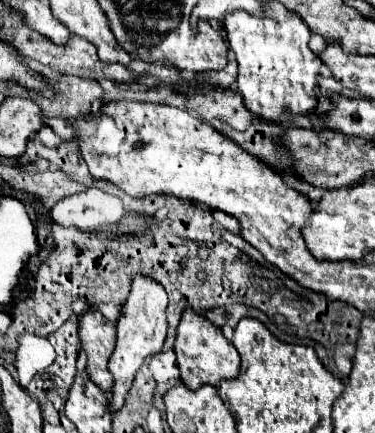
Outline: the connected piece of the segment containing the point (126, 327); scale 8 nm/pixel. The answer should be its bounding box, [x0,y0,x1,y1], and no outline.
[109,275,167,413]

